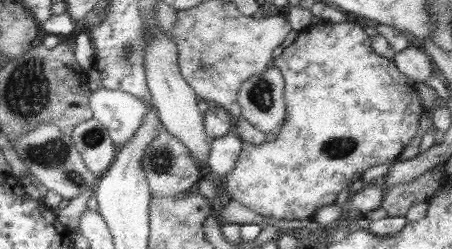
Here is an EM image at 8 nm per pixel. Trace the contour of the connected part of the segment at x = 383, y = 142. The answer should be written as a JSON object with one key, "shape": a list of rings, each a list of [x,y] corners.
{"shape":[[[330,21],[320,22],[316,25],[310,25],[300,31],[298,38],[286,46],[279,57],[273,59],[273,66],[276,66],[284,78],[284,102],[286,102],[286,116],[282,121],[282,127],[278,135],[272,141],[262,141],[258,145],[243,141],[242,150],[238,153],[236,165],[228,175],[221,179],[227,194],[240,204],[247,206],[266,218],[275,218],[278,220],[311,220],[314,213],[322,206],[334,204],[338,193],[346,187],[350,178],[356,171],[362,171],[379,164],[386,164],[397,160],[398,155],[404,150],[407,144],[417,135],[421,114],[426,111],[423,106],[423,100],[416,92],[414,85],[408,84],[407,76],[404,76],[394,64],[394,61],[376,54],[371,45],[370,30],[364,30],[358,22],[334,24]]]}

